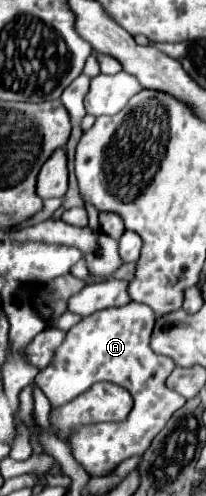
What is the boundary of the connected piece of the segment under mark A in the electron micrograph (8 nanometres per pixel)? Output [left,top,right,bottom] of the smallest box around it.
[36,302,186,476]

